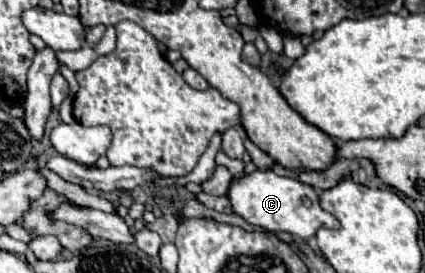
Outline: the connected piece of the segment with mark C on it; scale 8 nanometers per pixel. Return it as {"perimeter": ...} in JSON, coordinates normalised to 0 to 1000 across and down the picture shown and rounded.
{"perimeter":[[[595,626],[567,656],[548,656],[539,670],[534,707],[548,773],[567,788],[581,817],[609,824],[642,853],[685,853],[708,875],[732,875],[751,832],[798,832],[798,810],[755,766],[751,722],[732,678],[704,670],[685,648],[656,648],[642,626]]]}

